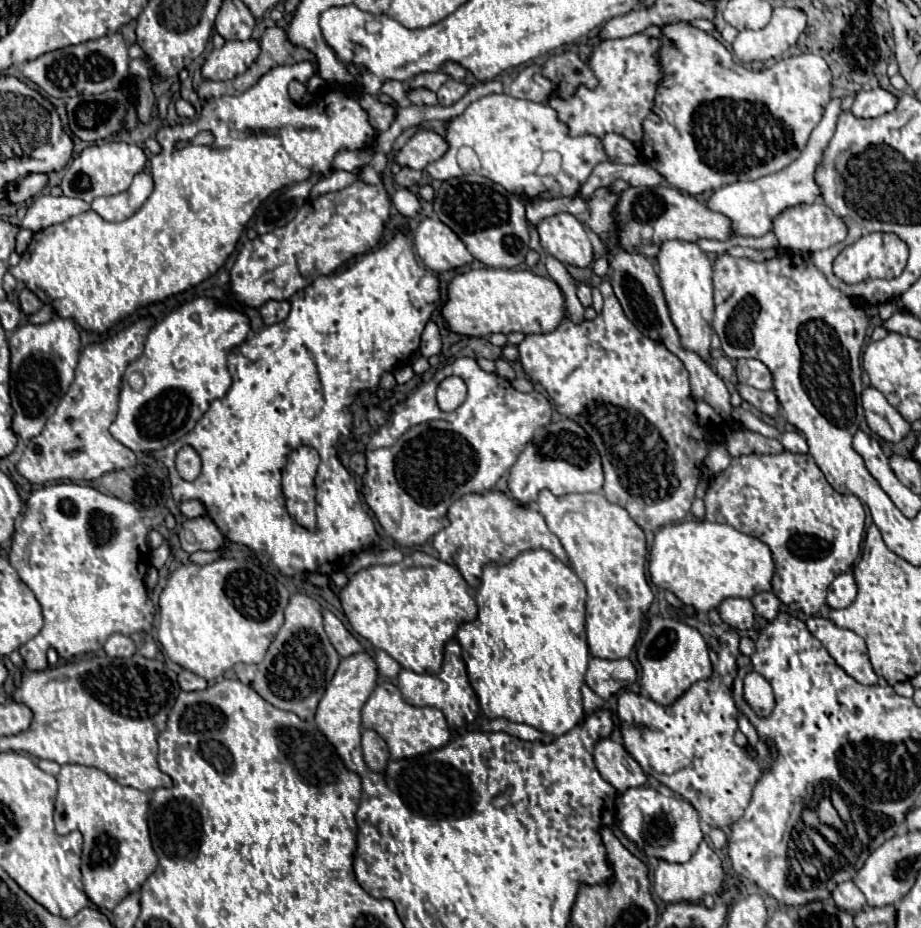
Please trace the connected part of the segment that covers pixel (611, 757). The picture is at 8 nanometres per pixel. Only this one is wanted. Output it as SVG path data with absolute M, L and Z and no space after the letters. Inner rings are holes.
M603 738L595 744L593 758L595 758L595 766L597 766L599 774L617 792L625 792L627 788L643 786L647 782L645 772L629 756L629 752L623 748L623 744L613 742L611 738Z

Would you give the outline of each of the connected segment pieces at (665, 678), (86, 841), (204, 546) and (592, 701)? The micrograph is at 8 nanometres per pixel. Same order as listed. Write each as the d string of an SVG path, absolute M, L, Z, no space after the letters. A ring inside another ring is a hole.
M653 616L645 636L637 644L637 660L641 664L641 686L661 706L673 704L693 682L709 678L713 672L709 646L699 630L675 620Z
M63 764L57 782L55 830L59 836L73 830L83 834L81 874L85 894L93 906L111 912L127 894L139 892L141 884L157 868L147 828L149 796L141 790L121 786L97 768L79 764Z
M199 516L183 522L179 530L179 540L185 552L197 552L197 550L217 550L219 546L223 546L225 536L219 532L219 528L209 516Z
M583 686L581 692L583 692L583 704L585 704L585 714L587 716L591 716L593 712L603 708L603 700L599 696L595 696L595 692L591 692L591 688Z

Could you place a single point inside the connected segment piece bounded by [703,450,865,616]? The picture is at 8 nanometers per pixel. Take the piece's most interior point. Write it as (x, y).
(815, 533)

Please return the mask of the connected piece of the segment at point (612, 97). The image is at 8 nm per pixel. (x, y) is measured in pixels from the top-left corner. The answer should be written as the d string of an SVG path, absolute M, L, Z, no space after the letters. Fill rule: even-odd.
M635 34L619 40L603 40L595 46L589 66L595 72L599 86L595 90L579 88L571 100L559 100L551 98L549 106L557 110L559 120L563 120L571 128L571 136L581 134L595 134L603 138L607 132L617 132L631 142L639 144L643 138L641 122L645 118L657 120L653 114L653 98L655 88L661 78L659 62L657 62L657 50L665 40L661 38L649 38L645 34Z

